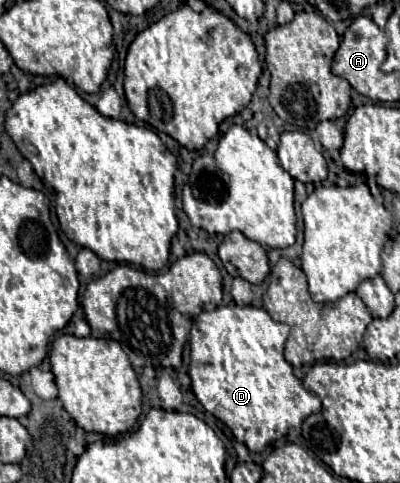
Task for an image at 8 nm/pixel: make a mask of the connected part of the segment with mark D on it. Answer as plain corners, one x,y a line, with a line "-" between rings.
224,305
212,311
202,311
194,319
190,329
189,344
192,353
188,374
192,379
194,395
208,413
226,423
234,437
256,453
286,436
290,427
300,425
308,415
322,411
318,397
302,387
302,381
292,373
292,365
282,355
288,331
290,327
286,323
272,321
272,317
264,309
252,305

